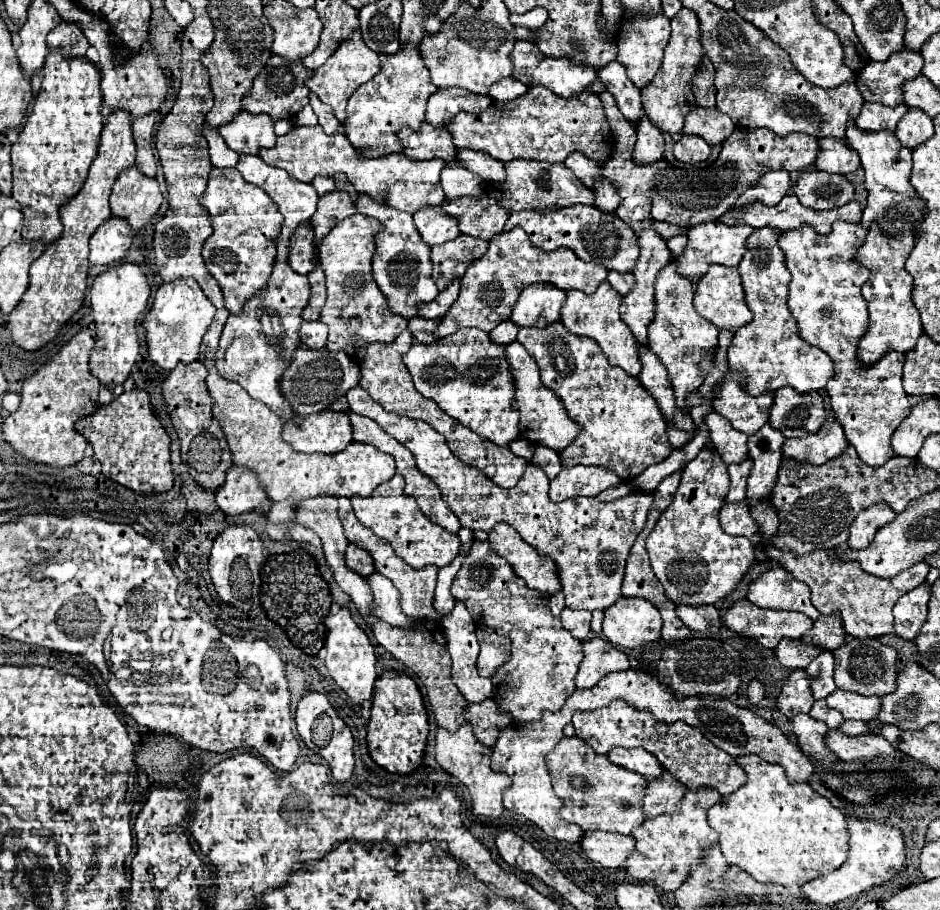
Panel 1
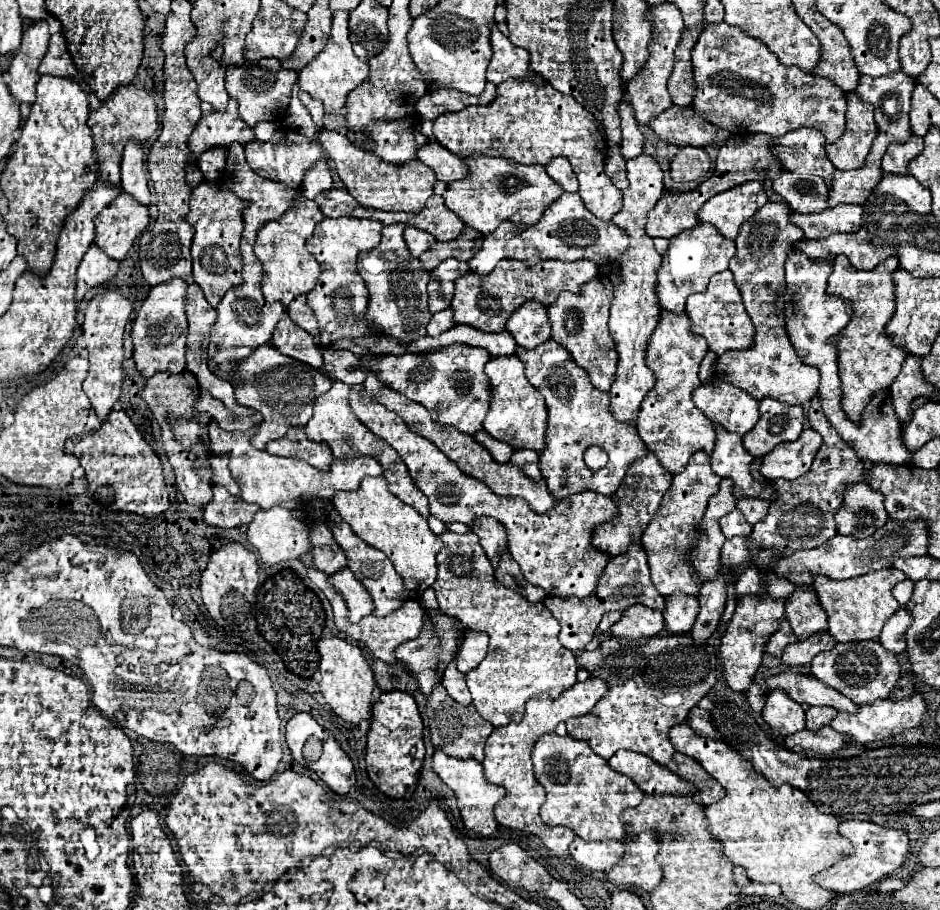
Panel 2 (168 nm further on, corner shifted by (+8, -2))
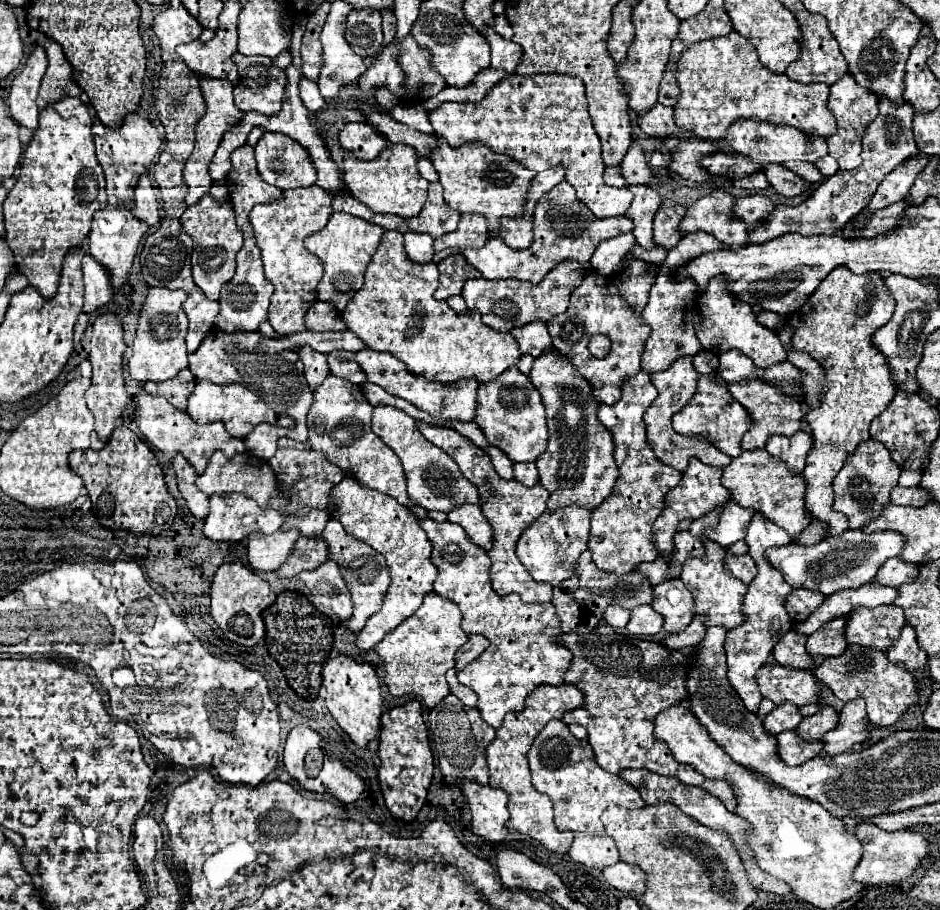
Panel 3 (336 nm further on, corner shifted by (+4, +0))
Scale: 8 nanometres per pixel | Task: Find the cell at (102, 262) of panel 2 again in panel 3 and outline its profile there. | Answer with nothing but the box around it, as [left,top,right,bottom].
[74,257,112,353]

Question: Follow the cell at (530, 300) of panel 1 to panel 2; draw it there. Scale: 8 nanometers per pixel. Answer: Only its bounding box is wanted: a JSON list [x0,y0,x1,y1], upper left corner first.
[506,301,550,349]

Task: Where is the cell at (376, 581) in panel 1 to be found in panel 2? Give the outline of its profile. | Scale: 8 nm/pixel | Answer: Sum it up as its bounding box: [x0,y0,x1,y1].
[330,569,374,623]

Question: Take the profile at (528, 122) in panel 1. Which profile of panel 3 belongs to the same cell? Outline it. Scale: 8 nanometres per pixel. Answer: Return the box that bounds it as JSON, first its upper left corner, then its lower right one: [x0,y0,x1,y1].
[428,75,632,219]

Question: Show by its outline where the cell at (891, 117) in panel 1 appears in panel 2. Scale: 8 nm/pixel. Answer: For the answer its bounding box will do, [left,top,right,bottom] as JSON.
[826,93,878,171]

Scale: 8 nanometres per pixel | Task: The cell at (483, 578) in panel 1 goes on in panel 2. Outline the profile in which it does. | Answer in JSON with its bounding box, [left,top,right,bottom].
[434,533,578,727]

